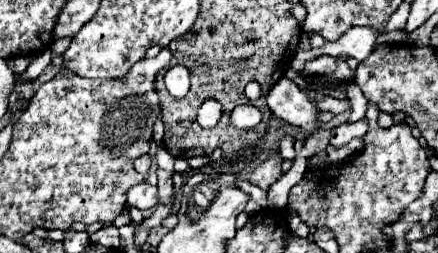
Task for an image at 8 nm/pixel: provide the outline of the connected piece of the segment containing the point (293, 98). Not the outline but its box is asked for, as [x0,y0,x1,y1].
[268,77,318,133]

